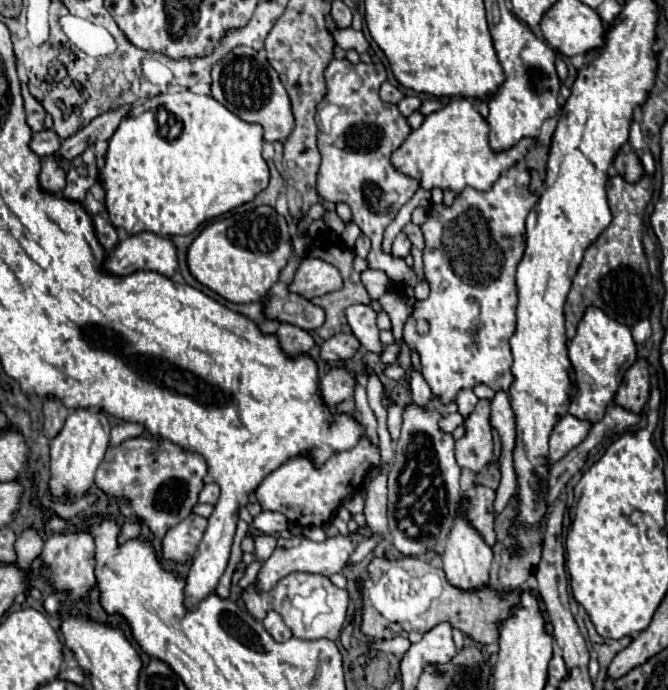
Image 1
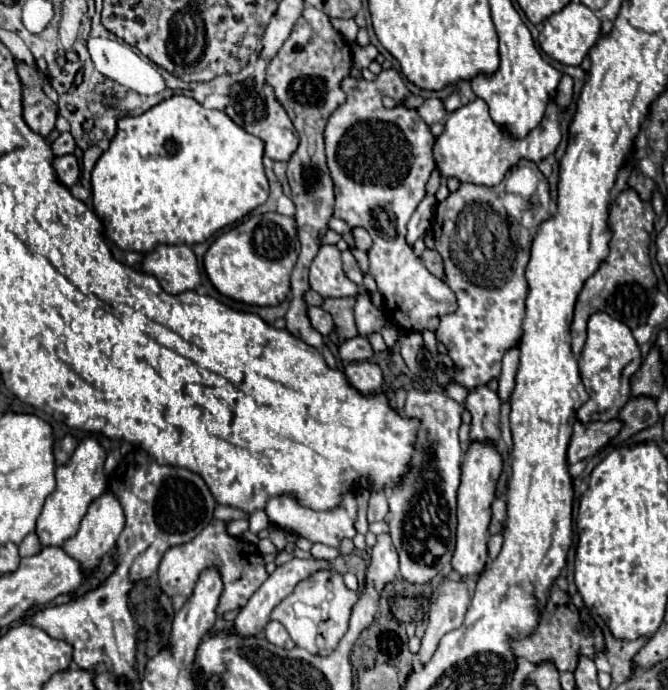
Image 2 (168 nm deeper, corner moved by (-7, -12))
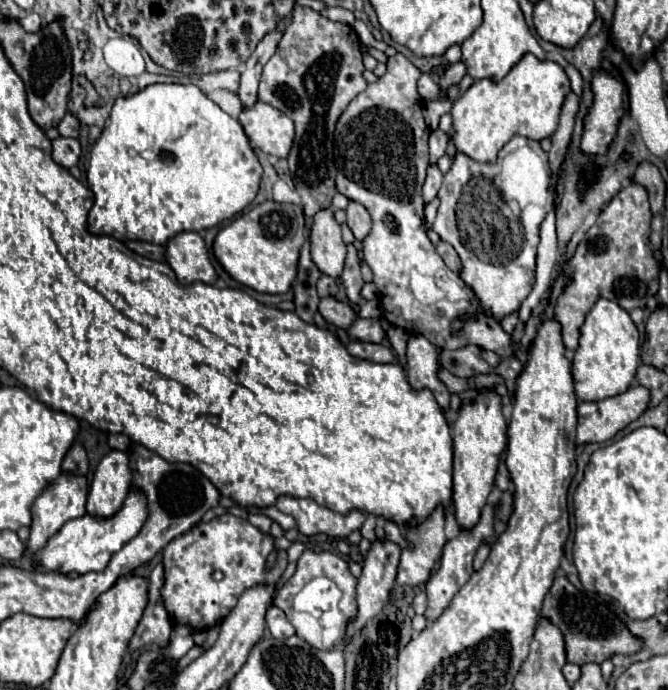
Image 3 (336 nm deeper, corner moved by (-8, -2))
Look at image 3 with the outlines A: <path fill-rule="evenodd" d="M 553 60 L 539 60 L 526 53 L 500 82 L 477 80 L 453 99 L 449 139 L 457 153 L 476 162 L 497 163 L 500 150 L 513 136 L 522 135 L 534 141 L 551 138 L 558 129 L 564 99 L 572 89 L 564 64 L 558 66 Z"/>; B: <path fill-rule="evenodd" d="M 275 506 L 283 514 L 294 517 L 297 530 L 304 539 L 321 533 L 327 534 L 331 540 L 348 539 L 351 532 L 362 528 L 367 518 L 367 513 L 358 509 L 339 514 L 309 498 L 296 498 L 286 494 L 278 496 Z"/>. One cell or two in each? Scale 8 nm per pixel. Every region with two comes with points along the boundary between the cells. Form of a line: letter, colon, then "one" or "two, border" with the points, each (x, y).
A: one
B: one

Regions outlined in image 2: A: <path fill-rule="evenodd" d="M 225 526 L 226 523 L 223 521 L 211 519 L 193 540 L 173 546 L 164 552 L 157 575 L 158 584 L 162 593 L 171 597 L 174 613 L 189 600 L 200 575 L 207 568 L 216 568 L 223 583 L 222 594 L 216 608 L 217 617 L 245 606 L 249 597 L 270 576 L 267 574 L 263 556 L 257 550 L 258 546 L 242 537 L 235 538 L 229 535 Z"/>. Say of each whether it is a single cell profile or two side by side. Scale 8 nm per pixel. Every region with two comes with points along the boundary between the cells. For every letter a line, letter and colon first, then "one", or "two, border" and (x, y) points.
A: one

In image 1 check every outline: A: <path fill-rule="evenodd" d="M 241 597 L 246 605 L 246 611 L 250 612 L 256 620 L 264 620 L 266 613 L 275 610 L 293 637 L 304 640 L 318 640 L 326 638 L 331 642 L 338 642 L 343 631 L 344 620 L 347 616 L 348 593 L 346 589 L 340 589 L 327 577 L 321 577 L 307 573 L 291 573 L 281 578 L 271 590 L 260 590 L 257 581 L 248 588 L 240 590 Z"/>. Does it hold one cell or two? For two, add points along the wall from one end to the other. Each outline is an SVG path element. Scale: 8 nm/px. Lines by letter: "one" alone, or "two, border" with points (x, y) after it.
A: one

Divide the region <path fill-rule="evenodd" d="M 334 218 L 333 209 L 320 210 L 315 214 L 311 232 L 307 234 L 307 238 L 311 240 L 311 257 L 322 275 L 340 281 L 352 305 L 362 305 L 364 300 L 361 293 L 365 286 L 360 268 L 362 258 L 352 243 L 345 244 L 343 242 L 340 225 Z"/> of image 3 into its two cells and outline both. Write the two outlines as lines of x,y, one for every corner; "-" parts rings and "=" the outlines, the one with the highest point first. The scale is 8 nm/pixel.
333,209
318,211
314,216
314,223
311,232
307,234
307,238
311,240
311,257
318,270
322,275
339,280
342,271
344,271
347,244
343,242
340,225
334,218
=
352,243
347,244
347,255
345,260
344,271
338,281
345,288
347,298
352,305
362,305
362,288
365,286
365,280
361,274
362,258

